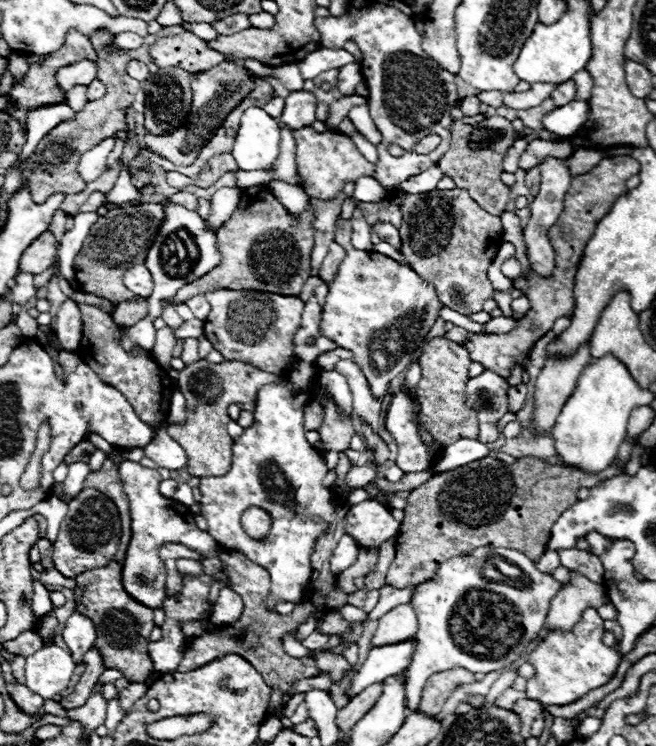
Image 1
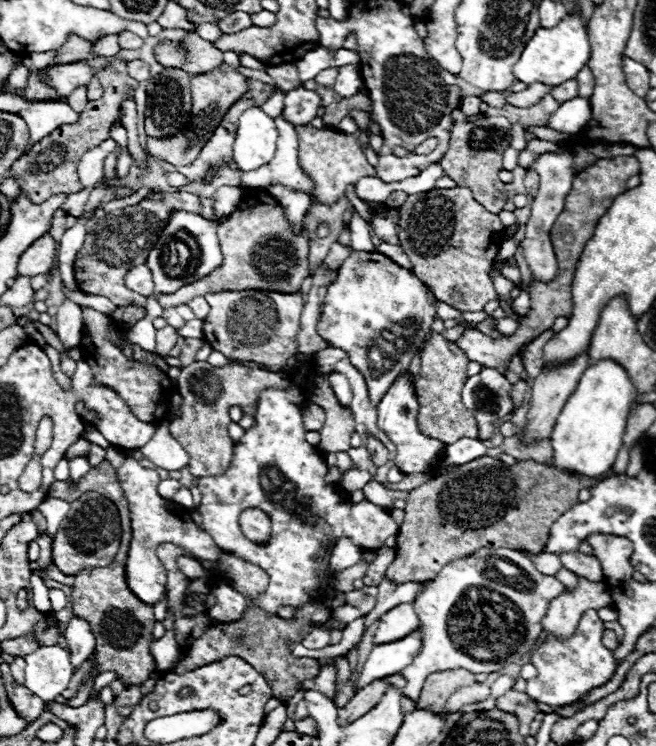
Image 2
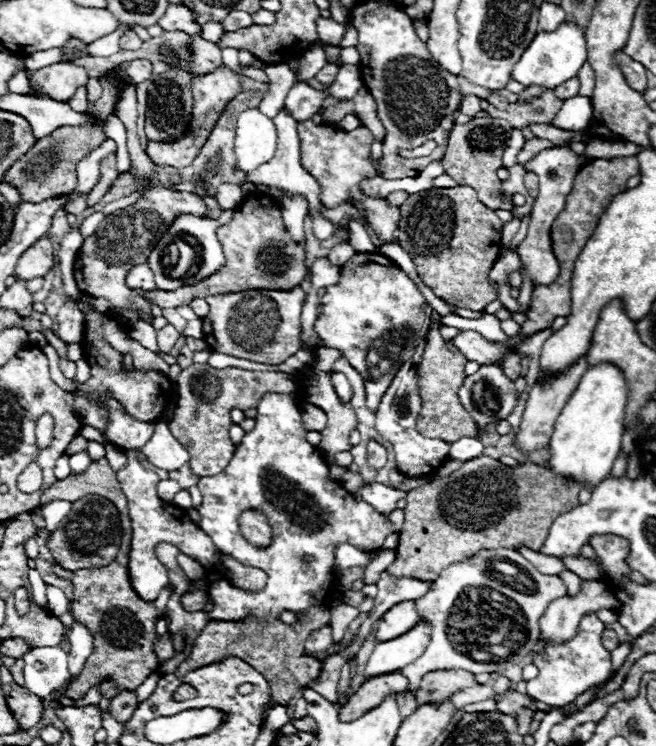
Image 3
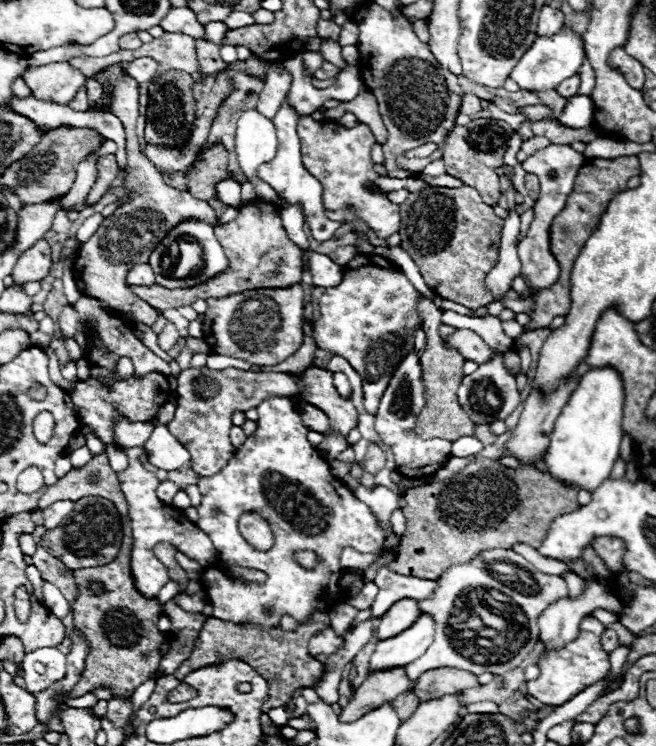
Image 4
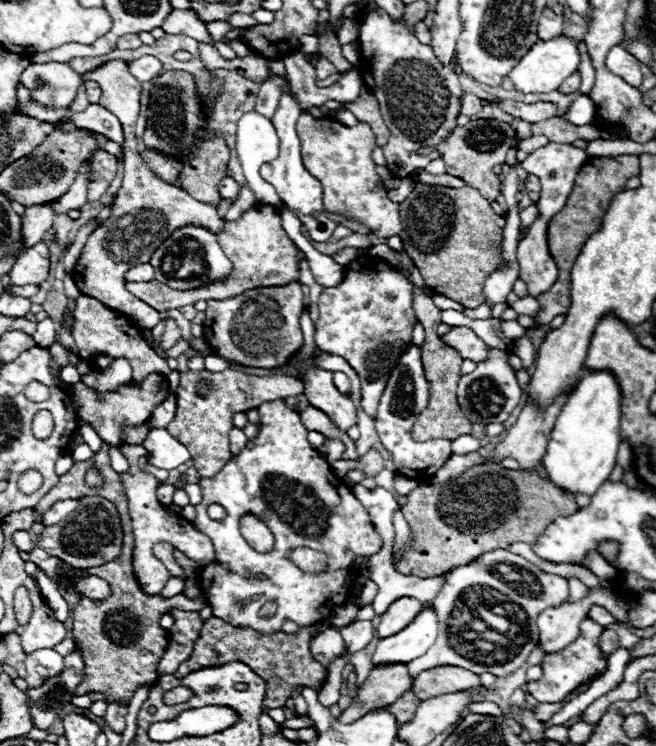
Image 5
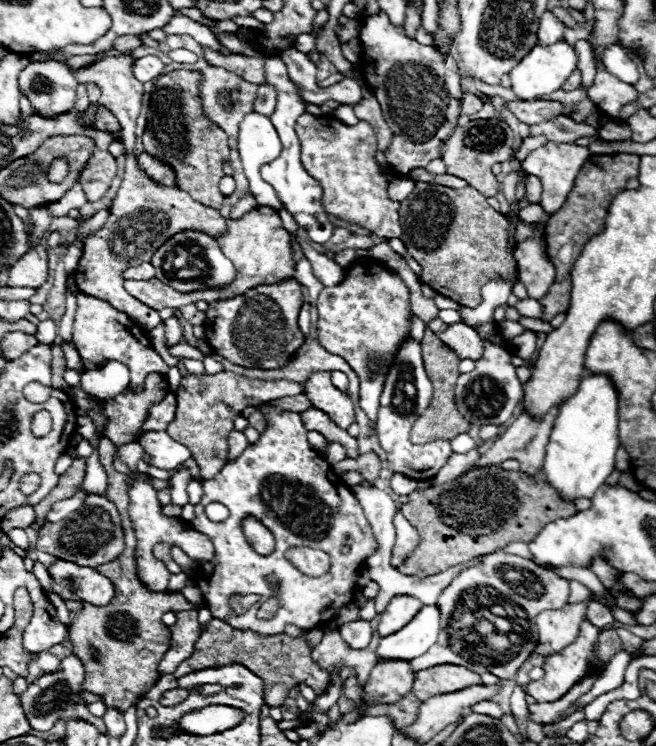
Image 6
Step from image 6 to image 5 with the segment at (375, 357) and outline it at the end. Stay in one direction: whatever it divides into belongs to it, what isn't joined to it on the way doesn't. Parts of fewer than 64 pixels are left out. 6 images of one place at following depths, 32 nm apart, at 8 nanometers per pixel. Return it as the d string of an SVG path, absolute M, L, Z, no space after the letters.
M356 256L346 268L344 278L334 288L324 288L318 300L320 318L316 322L316 346L338 354L358 372L362 382L362 408L376 416L380 396L398 356L412 344L412 330L418 322L414 314L412 284L388 262L376 256Z

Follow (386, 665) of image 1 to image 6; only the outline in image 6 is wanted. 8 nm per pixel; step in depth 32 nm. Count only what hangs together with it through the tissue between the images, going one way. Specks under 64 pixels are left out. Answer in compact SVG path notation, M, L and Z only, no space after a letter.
M424 606L410 624L386 636L378 644L376 658L382 660L414 660L422 656L438 638L440 612L436 606Z

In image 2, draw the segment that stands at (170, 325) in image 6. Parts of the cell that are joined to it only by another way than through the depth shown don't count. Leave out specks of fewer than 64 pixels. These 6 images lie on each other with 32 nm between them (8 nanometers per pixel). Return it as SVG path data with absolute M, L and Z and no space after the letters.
M164 326L162 330L156 332L156 350L154 350L154 354L158 354L162 360L166 360L170 356L170 350L174 348L176 340L178 340L176 330L172 326Z

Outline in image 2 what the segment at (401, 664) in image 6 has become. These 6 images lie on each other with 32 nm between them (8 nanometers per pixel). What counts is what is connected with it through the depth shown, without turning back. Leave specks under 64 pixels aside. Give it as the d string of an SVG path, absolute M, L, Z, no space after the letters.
M396 674L396 676L388 676L388 678L382 678L382 680L376 680L376 682L368 684L366 688L358 690L350 698L350 702L344 708L338 710L338 722L340 724L352 724L354 720L362 718L370 708L374 708L380 702L380 698L384 696L384 692L386 692L386 688L390 684L398 686L398 688L404 688L406 680L400 674Z

